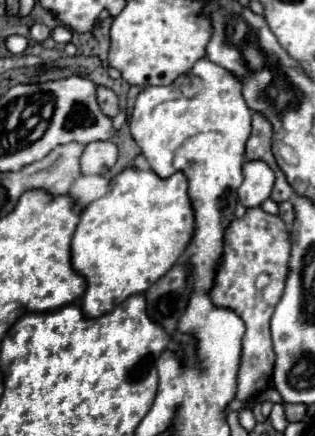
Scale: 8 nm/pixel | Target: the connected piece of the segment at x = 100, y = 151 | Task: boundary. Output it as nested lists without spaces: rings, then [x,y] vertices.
[[[90,142],[84,148],[80,168],[84,174],[106,174],[118,160],[118,146],[114,142]]]

